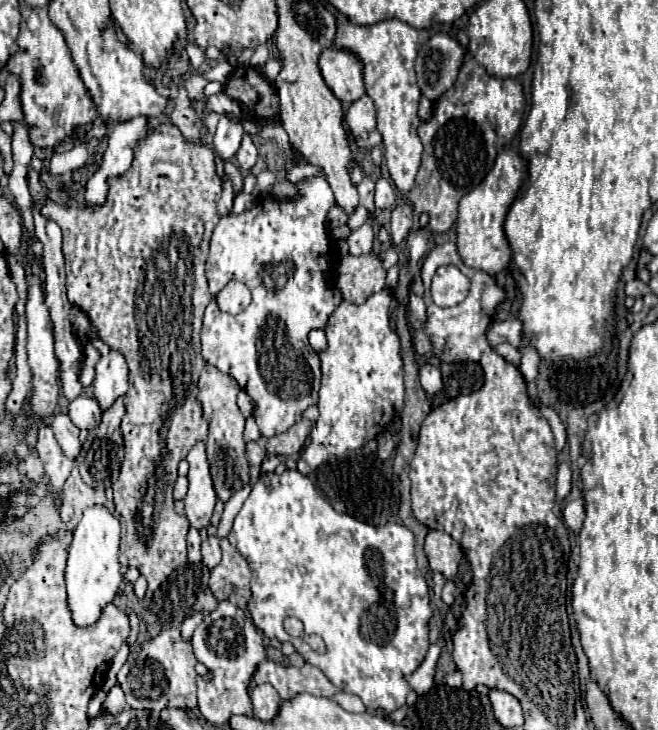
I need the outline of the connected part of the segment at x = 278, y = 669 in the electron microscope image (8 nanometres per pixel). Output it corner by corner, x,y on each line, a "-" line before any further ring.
265,659
263,663
257,665
247,691
251,693
261,683
271,683
281,695
281,699
285,701
301,693
311,693
311,695
327,697
327,699
339,693
339,689
325,677
325,673
309,663
297,669
297,667
283,667
279,663

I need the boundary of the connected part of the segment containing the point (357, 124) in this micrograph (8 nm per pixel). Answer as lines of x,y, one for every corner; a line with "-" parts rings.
367,95
347,109
345,123
363,153
369,153
373,147
381,145
381,135
375,127
375,105

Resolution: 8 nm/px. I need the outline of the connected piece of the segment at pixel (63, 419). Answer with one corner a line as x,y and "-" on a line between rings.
61,413
61,415
53,417
51,429
55,433
55,439
57,439
63,455
69,457
69,459
75,459
79,455
79,451
81,451
79,427
75,427
73,421
65,413

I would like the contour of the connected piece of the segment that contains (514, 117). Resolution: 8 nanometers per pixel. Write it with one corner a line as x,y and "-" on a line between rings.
465,51
465,61
455,85
433,103
433,117
419,125
423,157
409,199
419,211
429,213
429,227
433,231
443,233
453,225
459,199
483,181
497,153
519,131
523,111
525,97
521,83
513,77
499,79
489,75
473,55

